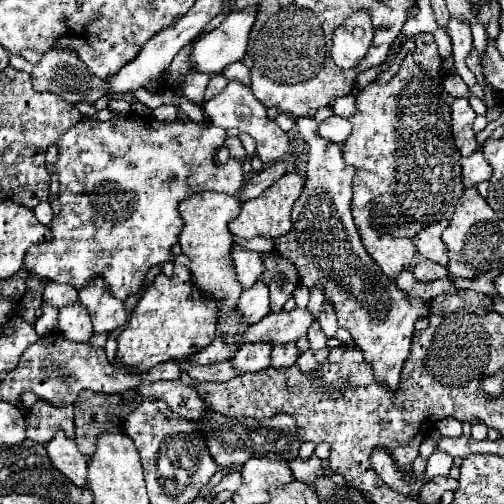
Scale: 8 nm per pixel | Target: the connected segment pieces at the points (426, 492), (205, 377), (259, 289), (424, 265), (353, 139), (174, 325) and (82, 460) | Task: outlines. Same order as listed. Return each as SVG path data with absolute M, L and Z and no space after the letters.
M436 477L432 481L428 481L424 487L422 487L422 495L420 495L420 501L422 503L436 503L440 501L442 493L448 491L448 489L458 489L458 481L452 479L452 477Z
M222 361L210 367L186 367L186 373L198 381L228 381L238 375L238 371L230 365L230 361Z
M258 281L250 289L244 289L236 307L238 315L244 319L244 323L252 325L264 319L270 313L270 299L268 299L268 285L264 281Z
M420 261L414 267L414 275L420 283L428 283L428 281L436 281L436 279L446 277L448 269L440 267L438 263L432 263L432 261Z
M412 53L402 61L402 67L394 79L386 85L368 83L356 95L356 113L348 117L352 133L342 145L344 161L356 169L354 173L354 199L352 217L360 231L362 243L370 257L380 265L384 275L396 279L396 275L410 267L416 247L414 235L418 235L428 223L450 219L456 207L456 199L464 193L460 179L460 151L456 151L450 127L452 99L446 91L440 91L438 83L424 79L424 73L414 63Z
M180 255L174 259L172 277L160 273L134 307L126 329L118 335L116 361L126 367L136 367L138 371L146 371L148 367L170 359L196 355L214 341L216 315L216 299L204 299L192 287L188 263Z
M56 431L52 441L46 445L48 457L52 465L64 473L76 487L86 487L86 465L88 459L80 455L76 443L64 435L64 431Z

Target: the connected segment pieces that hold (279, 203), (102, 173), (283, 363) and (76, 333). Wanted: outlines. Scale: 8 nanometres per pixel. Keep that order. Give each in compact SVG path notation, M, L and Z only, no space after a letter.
M298 173L284 175L272 187L268 187L268 191L264 191L260 197L250 199L250 201L246 201L242 205L240 215L230 221L230 233L238 235L238 237L244 237L244 239L252 239L256 235L276 239L280 235L286 235L290 231L290 227L292 227L292 223L290 223L290 211L292 211L294 201L302 193L302 185L304 185L304 177L302 175L298 175Z
M128 115L112 117L108 121L80 121L56 143L60 213L50 223L52 239L44 245L28 247L24 269L36 273L42 279L64 283L74 289L80 289L92 279L102 277L116 299L124 301L126 297L134 295L142 285L148 269L170 261L170 249L178 243L180 233L180 201L200 191L236 195L242 187L242 165L236 159L230 159L226 165L216 165L216 151L224 139L226 131L212 123L160 123L152 117L140 119Z
M286 343L286 345L276 345L272 351L272 367L282 369L282 367L290 367L296 363L296 359L300 357L300 351L296 347L296 343Z
M72 303L64 309L60 309L60 333L74 343L88 343L88 339L94 335L92 321L88 319L84 307L80 303Z

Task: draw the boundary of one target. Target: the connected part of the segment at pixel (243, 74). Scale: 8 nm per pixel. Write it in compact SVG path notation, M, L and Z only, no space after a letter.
M242 61L228 65L228 67L222 71L222 75L228 77L230 81L240 81L240 83L246 83L246 87L250 87L250 71L246 69L246 65L244 65Z

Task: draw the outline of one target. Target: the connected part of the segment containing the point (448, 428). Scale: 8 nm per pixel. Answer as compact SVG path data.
M446 417L438 423L438 431L444 435L444 437L460 437L462 435L462 423L452 419L452 417Z

